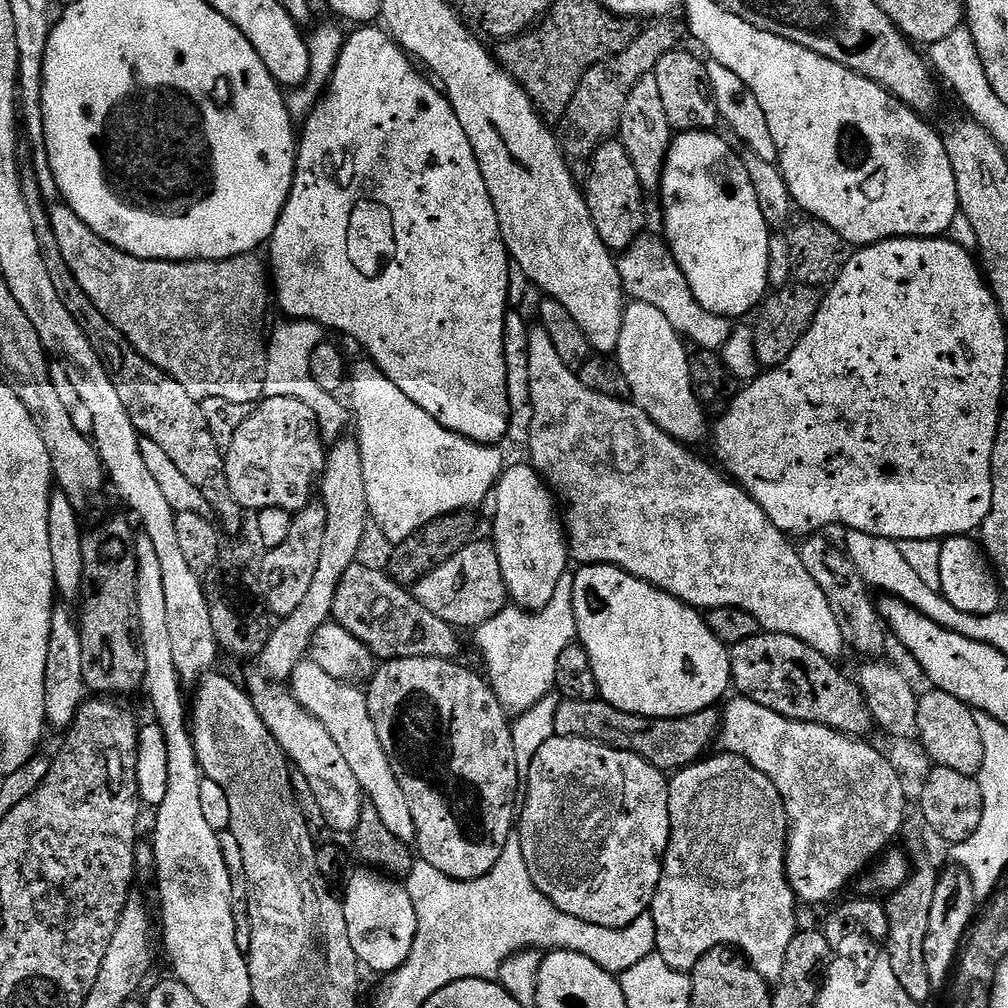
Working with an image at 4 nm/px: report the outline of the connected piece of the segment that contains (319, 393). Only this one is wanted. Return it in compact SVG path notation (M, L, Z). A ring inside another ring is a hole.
M313 320L283 321L276 329L271 329L268 345L268 361L266 362L266 382L264 383L264 395L267 398L294 398L310 410L310 414L316 419L320 428L320 435L325 441L332 442L341 435L344 428L344 404L331 392L324 392L314 382L310 374L310 362L314 350L325 343L326 332ZM340 432L340 433L339 433Z

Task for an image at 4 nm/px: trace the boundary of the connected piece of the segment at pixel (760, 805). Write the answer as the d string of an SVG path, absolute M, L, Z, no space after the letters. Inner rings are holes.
M724 752L719 755L709 755L707 758L697 760L695 764L688 765L687 768L679 769L668 781L670 838L668 839L668 848L662 857L660 881L650 905L650 915L654 918L654 930L656 931L656 952L671 968L688 974L691 973L692 967L710 950L727 946L736 949L749 964L754 966L754 970L758 970L758 974L762 974L764 980L775 982L780 979L782 974L782 962L786 960L786 949L790 946L790 942L795 938L798 931L798 925L796 925L796 907L798 907L796 895L787 886L776 888L779 884L782 884L782 877L786 872L788 815L784 809L782 798L778 794L778 786L774 786L774 782L770 782L770 778L766 778L766 774L762 774L762 770L750 766L750 762L746 758L736 756L732 752ZM680 872L689 880L688 888L680 888ZM707 872L717 872L720 876L732 876L732 888L712 888L711 882L708 881Z

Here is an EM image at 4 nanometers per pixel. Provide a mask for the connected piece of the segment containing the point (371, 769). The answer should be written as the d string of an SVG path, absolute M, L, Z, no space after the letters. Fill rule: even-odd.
M311 658L301 660L300 665L292 671L290 691L311 716L318 718L318 722L330 730L330 738L338 742L342 758L350 762L350 770L354 770L354 778L358 778L361 793L367 803L378 810L390 834L405 842L415 841L414 814L410 814L406 794L402 794L402 786L386 758L386 750L382 750L382 742L378 742L378 730L374 730L374 722L370 718L367 695L355 684L330 678L330 674L326 674L326 670L322 670L322 666L318 666Z

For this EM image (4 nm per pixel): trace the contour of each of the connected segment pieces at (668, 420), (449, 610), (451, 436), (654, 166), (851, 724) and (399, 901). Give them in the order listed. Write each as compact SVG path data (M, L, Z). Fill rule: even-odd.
M632 302L625 307L622 318L622 334L618 334L618 346L614 353L614 359L622 366L622 374L626 374L626 382L632 391L631 403L637 404L667 436L672 436L675 440L692 446L695 440L700 440L704 436L706 408L692 389L690 366L688 365L690 352L684 347L686 347L685 341L657 308L646 302Z
M473 539L462 550L458 550L450 562L442 562L438 570L430 570L430 574L414 585L416 600L422 602L430 614L442 618L442 622L451 624L457 630L481 628L506 607L506 589L496 546L485 540Z
M361 358L346 372L346 393L352 403L352 416L356 419L354 439L362 454L362 478L366 480L366 502L371 523L380 527L380 532L391 542L410 538L422 526L434 522L440 516L452 512L472 510L475 504L493 495L496 482L506 467L506 459L499 447L479 444L464 436L443 428L437 420L430 418L418 402L410 402L375 362Z
M654 74L643 76L626 98L618 142L624 147L626 154L630 154L630 162L634 162L634 174L638 174L638 182L645 193L652 194L659 189L664 163L673 139L674 129L666 118L666 110L662 110L662 94L658 91L658 78Z
M762 630L754 638L746 638L746 642L731 645L731 687L747 700L758 702L758 706L774 710L774 714L826 726L843 736L867 737L867 732L874 728L874 721L864 695L836 669L836 663L833 657L818 654L814 646L790 634Z
M376 870L364 871L368 872L353 871L347 877L346 887L343 889L345 892L344 896L342 895L342 903L346 914L346 930L350 934L350 946L354 946L354 954L365 969L373 968L376 972L395 974L410 958L410 950L414 946L416 937L414 902L410 902L407 887L399 879Z

